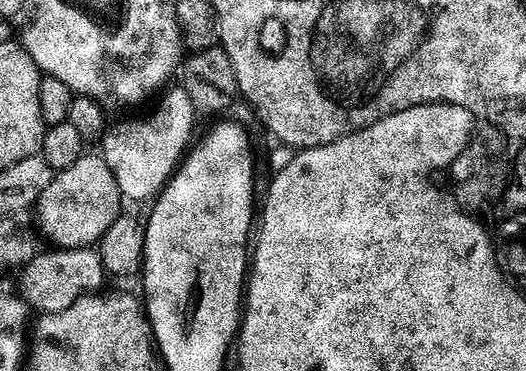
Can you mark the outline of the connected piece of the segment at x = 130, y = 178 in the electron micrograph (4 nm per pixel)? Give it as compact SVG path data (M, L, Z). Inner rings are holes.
M166 87L163 95L153 106L153 112L147 113L146 116L137 116L134 120L121 120L118 124L110 123L99 140L100 155L105 157L111 174L115 174L115 182L119 182L119 190L126 201L152 201L165 187L194 139L195 113L185 88Z

